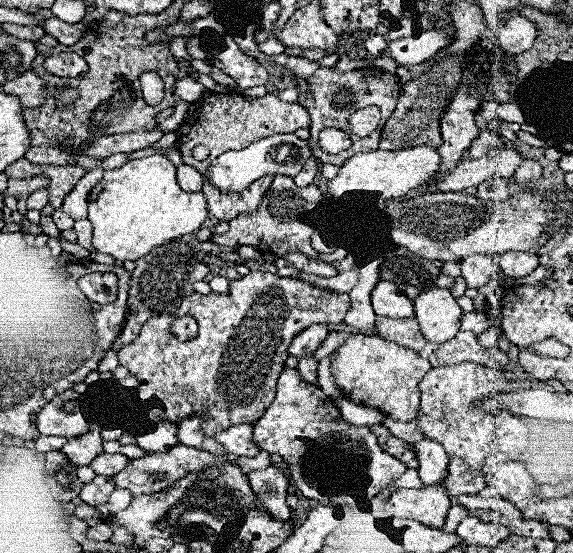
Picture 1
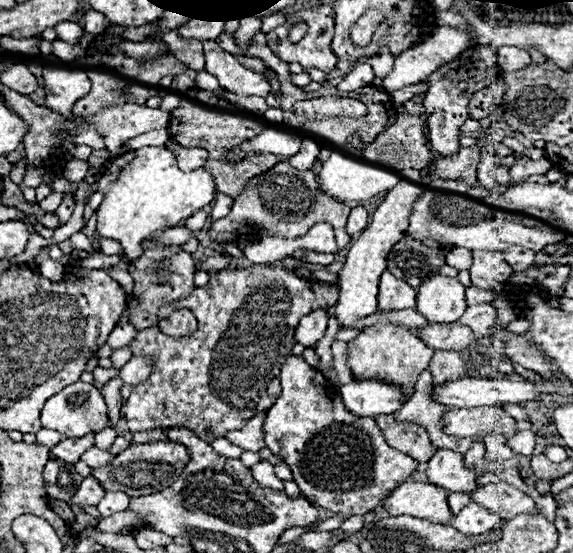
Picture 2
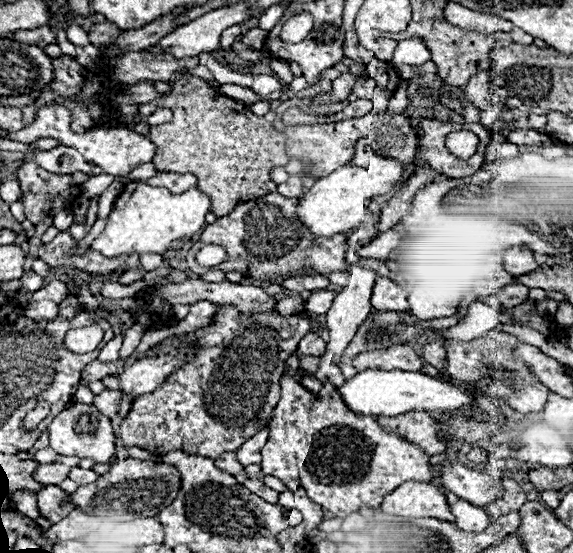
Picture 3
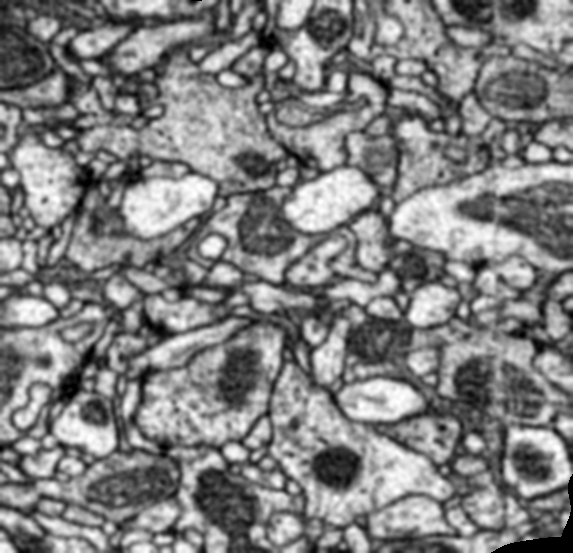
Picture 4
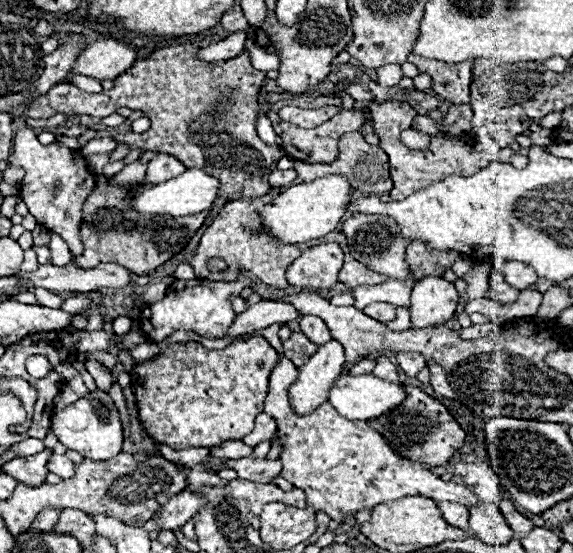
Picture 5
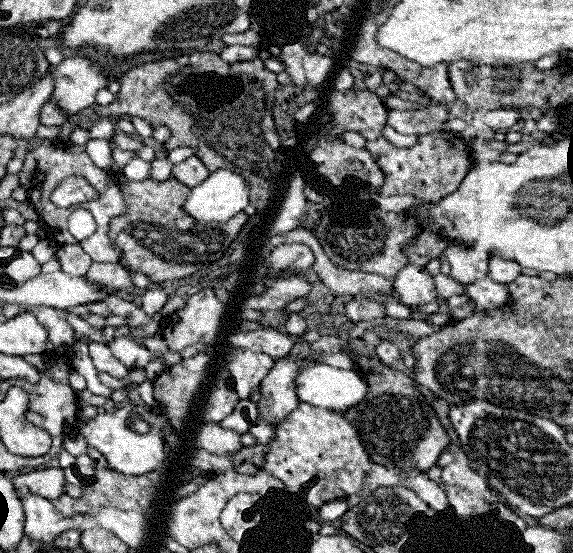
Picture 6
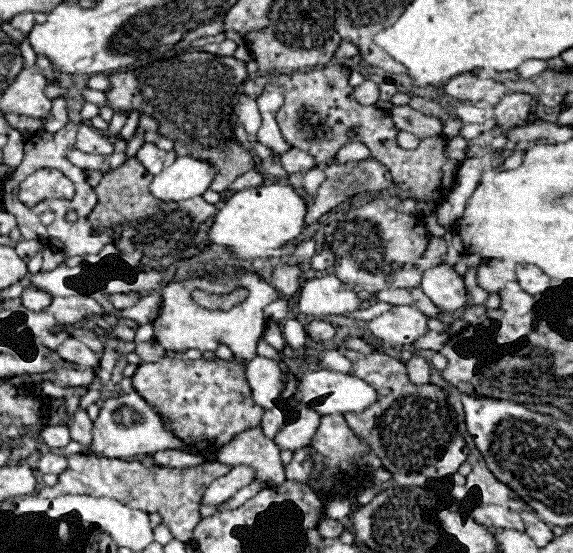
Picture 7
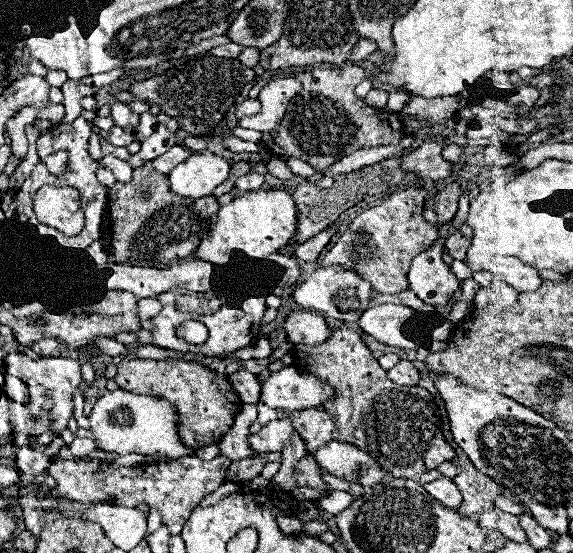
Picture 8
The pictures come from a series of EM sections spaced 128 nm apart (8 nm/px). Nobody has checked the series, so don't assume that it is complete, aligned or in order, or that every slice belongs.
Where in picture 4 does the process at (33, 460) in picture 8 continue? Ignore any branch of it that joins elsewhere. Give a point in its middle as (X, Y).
(73, 467)

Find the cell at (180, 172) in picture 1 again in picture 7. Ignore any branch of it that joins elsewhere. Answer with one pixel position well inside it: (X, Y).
(153, 161)

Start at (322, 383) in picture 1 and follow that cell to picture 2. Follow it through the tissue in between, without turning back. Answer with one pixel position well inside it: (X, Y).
(341, 354)

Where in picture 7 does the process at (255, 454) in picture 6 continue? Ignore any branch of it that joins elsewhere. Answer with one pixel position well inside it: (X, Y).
(300, 470)

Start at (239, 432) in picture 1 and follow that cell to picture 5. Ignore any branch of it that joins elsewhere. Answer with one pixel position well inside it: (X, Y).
(266, 427)

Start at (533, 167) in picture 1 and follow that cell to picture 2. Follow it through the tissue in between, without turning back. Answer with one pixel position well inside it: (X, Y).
(521, 169)

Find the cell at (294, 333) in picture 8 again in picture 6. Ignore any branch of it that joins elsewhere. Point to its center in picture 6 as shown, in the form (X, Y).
(295, 324)

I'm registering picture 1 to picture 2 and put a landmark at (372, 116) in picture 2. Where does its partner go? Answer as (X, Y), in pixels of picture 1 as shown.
(376, 100)

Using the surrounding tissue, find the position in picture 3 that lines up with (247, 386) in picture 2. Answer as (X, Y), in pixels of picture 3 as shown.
(244, 404)

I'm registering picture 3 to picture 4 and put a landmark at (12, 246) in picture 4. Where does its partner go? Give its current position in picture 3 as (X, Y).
(11, 257)

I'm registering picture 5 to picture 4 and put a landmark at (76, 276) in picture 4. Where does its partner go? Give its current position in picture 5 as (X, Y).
(76, 276)

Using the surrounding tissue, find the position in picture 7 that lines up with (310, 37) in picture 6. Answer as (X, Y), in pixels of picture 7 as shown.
(281, 29)

